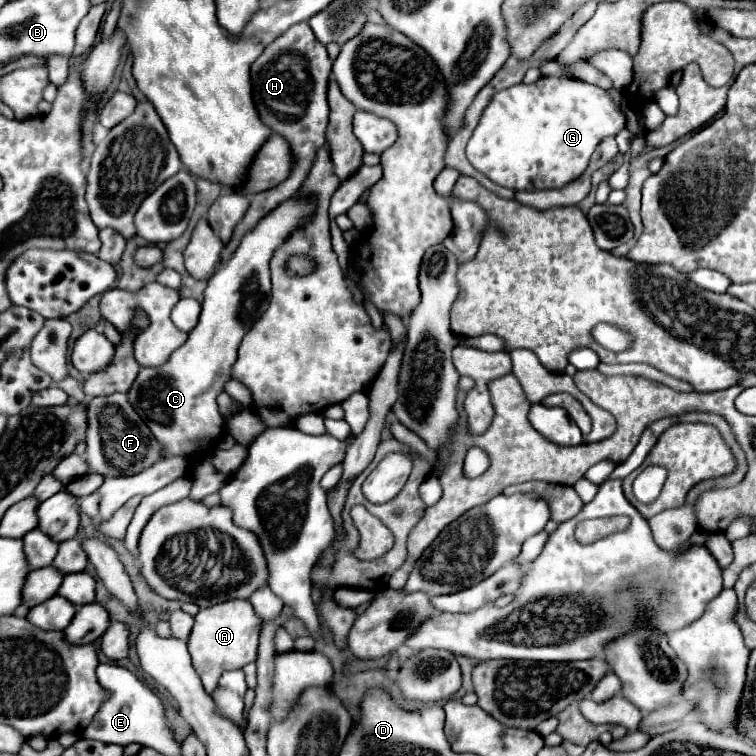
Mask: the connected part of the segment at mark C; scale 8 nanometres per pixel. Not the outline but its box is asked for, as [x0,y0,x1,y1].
[128,198,312,460]

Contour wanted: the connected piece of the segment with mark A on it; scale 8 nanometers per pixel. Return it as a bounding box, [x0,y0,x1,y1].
[188,600,260,694]

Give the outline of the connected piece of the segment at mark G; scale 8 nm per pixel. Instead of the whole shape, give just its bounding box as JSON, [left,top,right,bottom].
[466,76,624,190]

